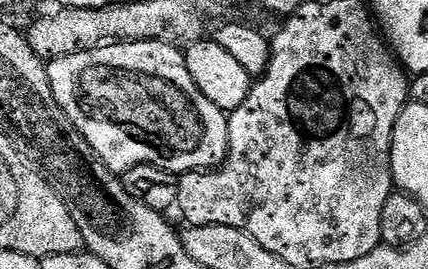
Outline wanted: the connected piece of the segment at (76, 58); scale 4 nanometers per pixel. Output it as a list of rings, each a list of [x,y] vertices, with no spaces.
[[[120,42],[114,46],[104,46],[71,56],[52,59],[48,63],[47,69],[51,92],[55,96],[59,108],[63,108],[63,112],[69,117],[71,124],[75,124],[75,128],[85,137],[87,144],[91,144],[98,160],[112,174],[124,176],[126,172],[136,166],[154,166],[180,176],[188,174],[190,171],[208,171],[210,168],[216,168],[225,161],[225,157],[229,154],[229,120],[226,111],[221,110],[215,104],[211,104],[211,100],[207,100],[207,96],[203,96],[203,92],[199,92],[195,80],[191,80],[191,72],[187,72],[184,53],[176,46],[162,42]]]

